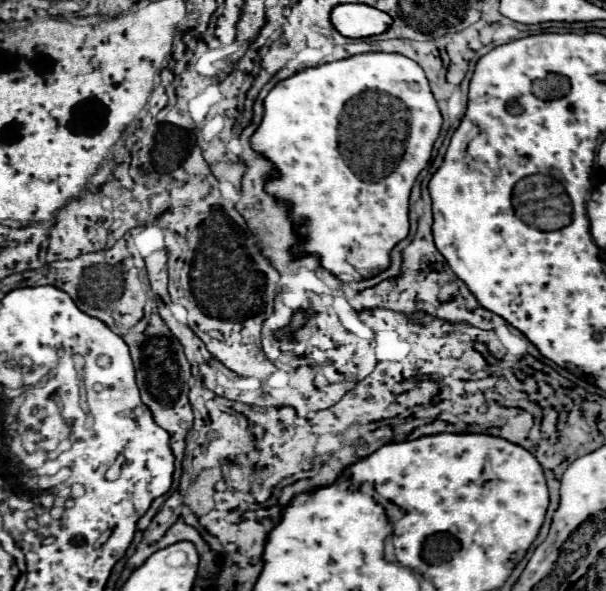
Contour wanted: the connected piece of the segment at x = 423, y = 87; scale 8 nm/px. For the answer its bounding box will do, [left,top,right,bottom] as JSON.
[251,52,443,282]

